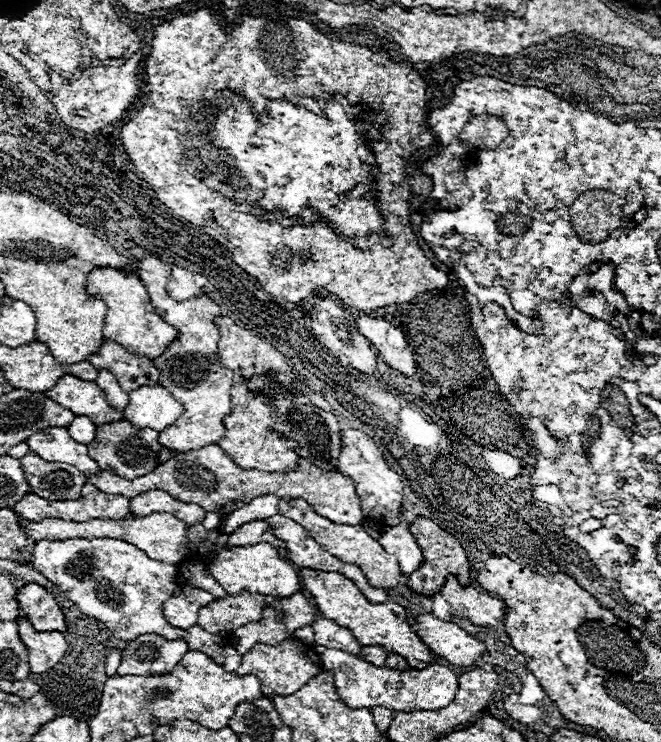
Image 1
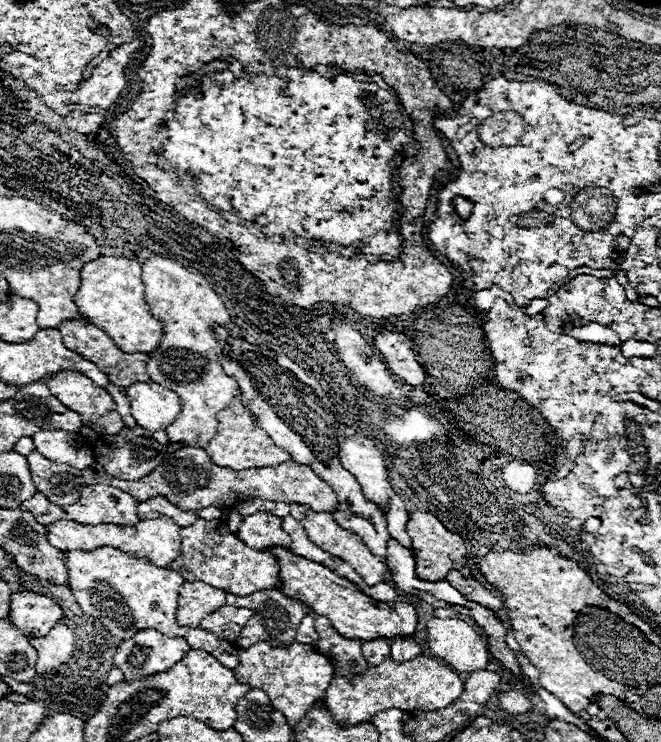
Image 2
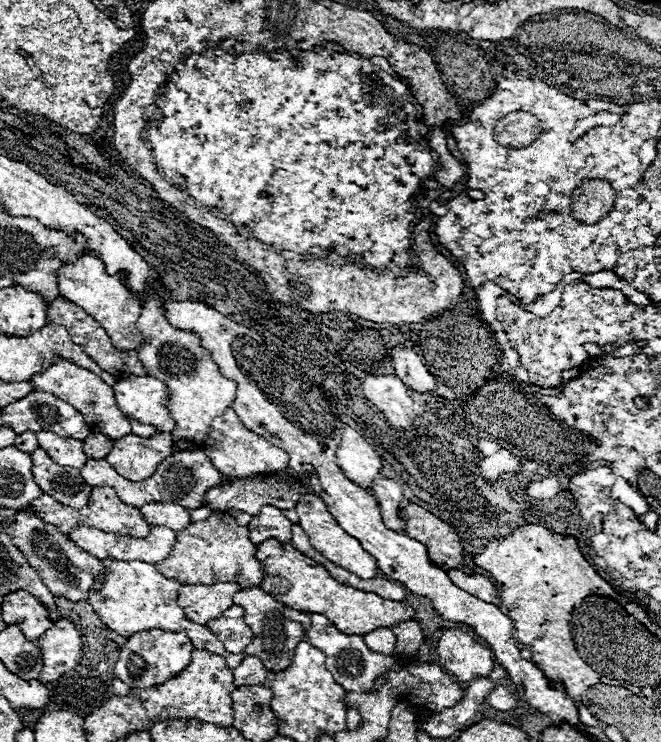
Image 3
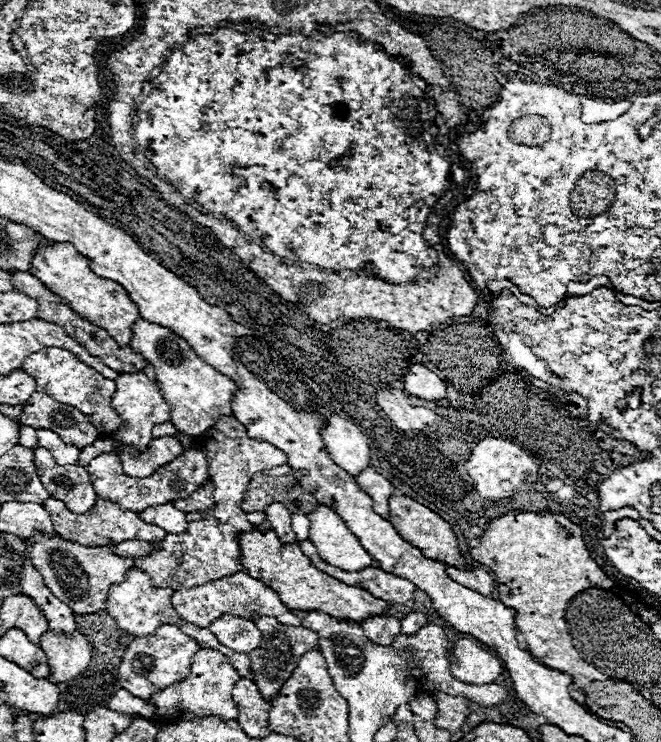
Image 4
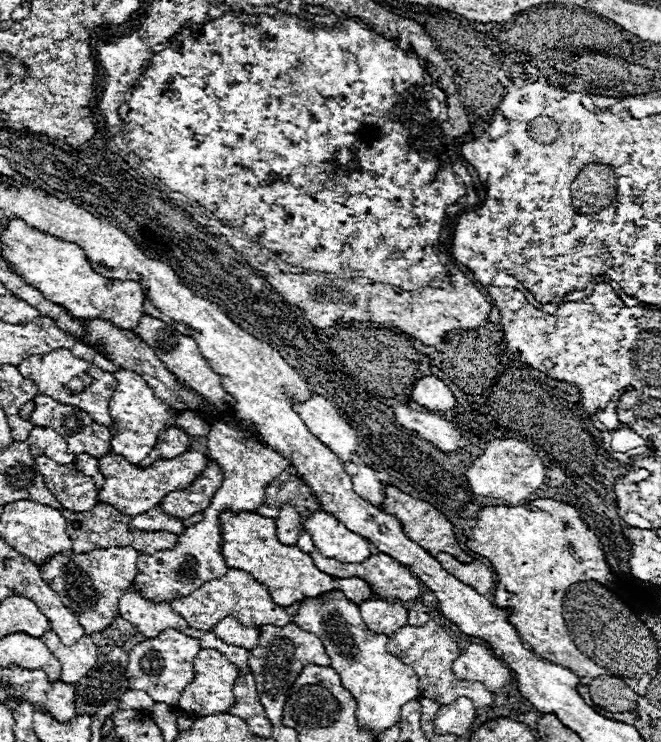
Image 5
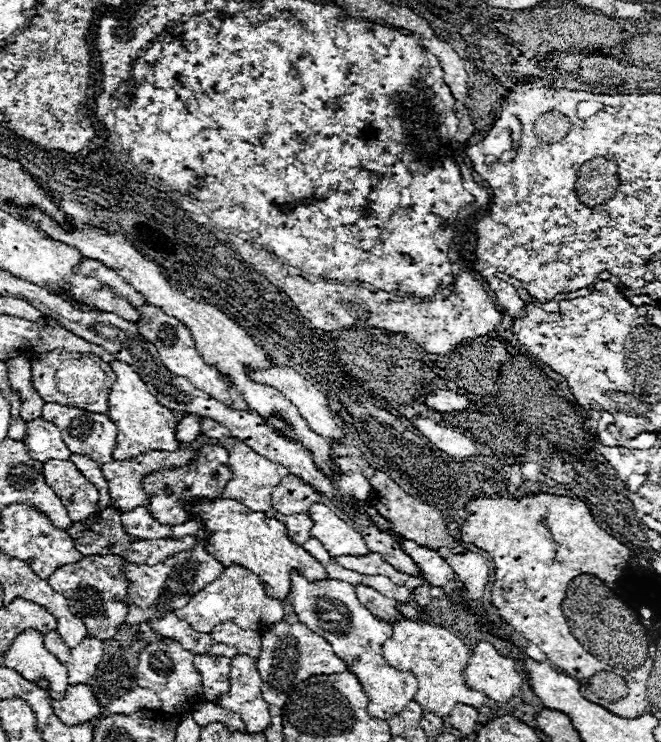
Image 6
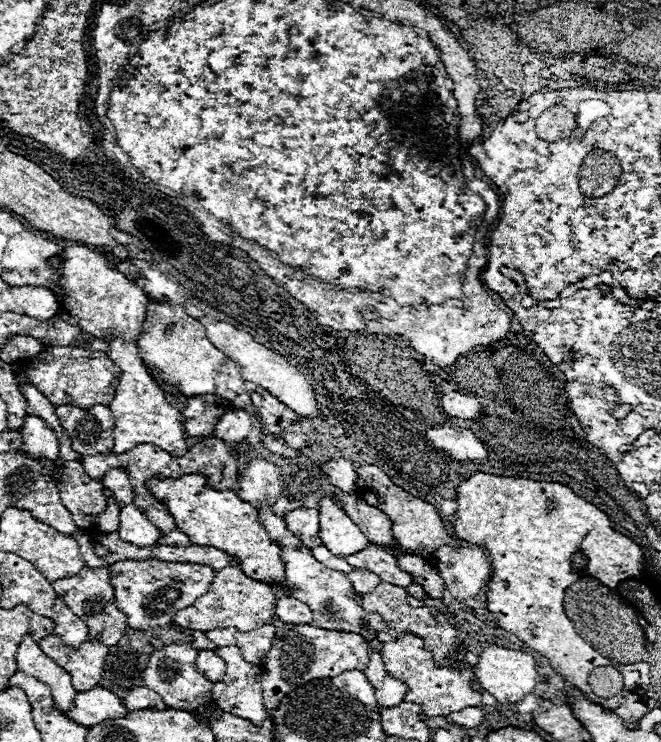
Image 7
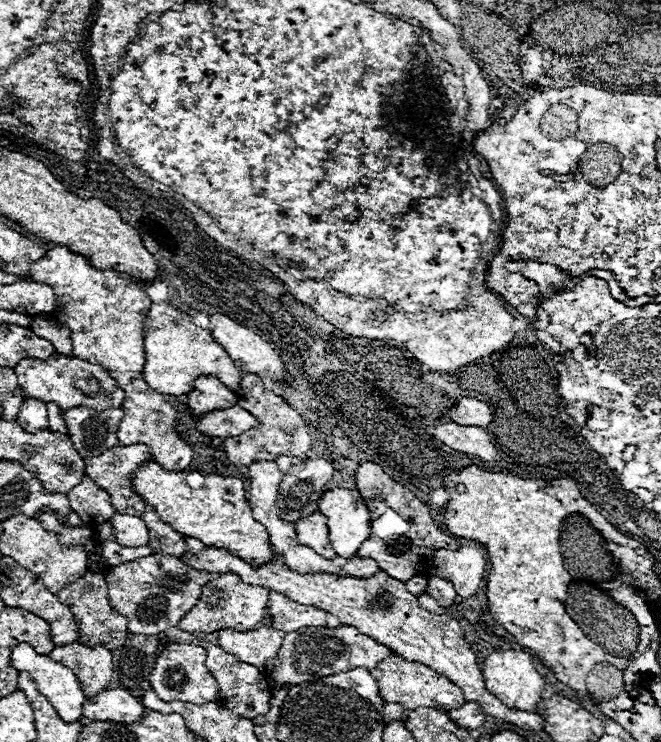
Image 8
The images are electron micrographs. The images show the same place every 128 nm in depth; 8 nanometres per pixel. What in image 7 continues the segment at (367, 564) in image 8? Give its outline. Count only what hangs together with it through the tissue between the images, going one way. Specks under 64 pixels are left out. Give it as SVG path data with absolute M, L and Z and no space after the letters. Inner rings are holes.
M352 570L350 574L348 574L348 580L352 582L352 586L354 586L354 590L358 592L358 594L366 594L366 592L370 592L370 590L374 590L382 580L376 576L376 574L372 574L370 570Z

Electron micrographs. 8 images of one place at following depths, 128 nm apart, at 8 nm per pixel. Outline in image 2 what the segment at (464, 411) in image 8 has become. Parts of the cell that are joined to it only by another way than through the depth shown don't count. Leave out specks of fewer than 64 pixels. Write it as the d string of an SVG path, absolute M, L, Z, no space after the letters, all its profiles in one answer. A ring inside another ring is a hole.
M384 332L376 336L376 348L382 352L392 374L402 378L410 386L422 386L426 372L416 360L412 342L400 332Z

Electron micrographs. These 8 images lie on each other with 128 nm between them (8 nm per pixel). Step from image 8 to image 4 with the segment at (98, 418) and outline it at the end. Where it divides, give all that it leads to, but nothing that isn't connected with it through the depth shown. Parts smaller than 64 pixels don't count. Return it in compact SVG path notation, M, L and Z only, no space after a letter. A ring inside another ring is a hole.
M44 392L32 394L32 398L24 404L24 414L18 422L36 430L56 430L56 434L60 434L64 442L78 448L86 448L100 438L100 432L88 422L88 418L78 408L60 404Z

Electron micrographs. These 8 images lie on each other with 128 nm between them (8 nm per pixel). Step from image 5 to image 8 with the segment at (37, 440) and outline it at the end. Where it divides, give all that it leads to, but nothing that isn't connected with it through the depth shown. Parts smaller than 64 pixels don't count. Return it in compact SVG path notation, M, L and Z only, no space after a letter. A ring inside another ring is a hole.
M26 398L20 406L20 414L18 414L16 422L20 422L20 426L24 426L24 430L32 430L32 432L46 430L48 428L46 404L36 398Z

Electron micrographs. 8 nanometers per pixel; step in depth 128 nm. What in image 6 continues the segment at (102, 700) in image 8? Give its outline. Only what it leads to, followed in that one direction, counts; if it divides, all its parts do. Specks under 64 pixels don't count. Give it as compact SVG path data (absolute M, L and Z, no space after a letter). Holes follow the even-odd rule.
M86 684L68 686L66 696L62 700L52 700L52 706L64 724L84 724L100 718L104 712L94 690Z

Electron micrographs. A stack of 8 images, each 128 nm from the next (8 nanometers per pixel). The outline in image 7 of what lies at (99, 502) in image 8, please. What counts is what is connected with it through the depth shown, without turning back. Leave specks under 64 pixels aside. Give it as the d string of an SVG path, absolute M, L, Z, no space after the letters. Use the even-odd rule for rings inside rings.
M64 462L64 480L58 484L60 498L64 500L64 506L68 506L74 522L78 528L84 528L88 524L86 518L96 518L108 508L108 500L104 496L102 482L92 480L86 476L80 462Z

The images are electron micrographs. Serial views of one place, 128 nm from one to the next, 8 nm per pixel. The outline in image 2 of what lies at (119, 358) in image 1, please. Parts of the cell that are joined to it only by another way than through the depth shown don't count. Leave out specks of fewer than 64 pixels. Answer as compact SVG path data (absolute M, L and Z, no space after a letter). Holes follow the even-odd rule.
M64 320L60 324L60 332L62 332L62 338L64 338L64 344L72 350L76 350L78 354L82 354L84 358L96 362L96 366L100 366L100 370L104 370L104 374L108 374L110 382L116 384L116 386L132 386L132 382L148 382L150 376L146 372L146 360L148 356L146 354L126 354L122 352L114 342L112 338L98 326L94 326L92 322L86 324L82 320Z

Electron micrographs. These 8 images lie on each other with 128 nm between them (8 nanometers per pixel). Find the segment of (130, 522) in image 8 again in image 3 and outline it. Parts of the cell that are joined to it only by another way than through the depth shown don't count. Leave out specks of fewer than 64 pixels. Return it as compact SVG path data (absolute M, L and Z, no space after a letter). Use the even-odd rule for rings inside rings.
M150 502L146 506L140 508L140 512L144 514L144 520L150 526L168 526L170 530L186 530L186 526L190 524L190 512L188 508L174 504L174 502Z

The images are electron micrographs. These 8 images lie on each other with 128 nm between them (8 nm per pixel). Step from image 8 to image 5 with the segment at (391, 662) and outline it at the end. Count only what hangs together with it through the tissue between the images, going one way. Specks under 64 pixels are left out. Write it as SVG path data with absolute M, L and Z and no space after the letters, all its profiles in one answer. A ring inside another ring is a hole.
M432 620L426 622L424 626L410 626L410 624L406 624L400 630L396 630L390 636L388 652L392 656L400 658L404 664L410 664L416 670L416 674L420 678L420 696L422 698L432 698L432 700L440 702L440 706L452 704L460 696L470 698L476 708L484 708L484 706L490 706L494 702L494 694L488 692L484 686L480 686L480 682L458 680L454 676L452 662L462 654L462 650L452 640L452 636L442 626L438 626Z

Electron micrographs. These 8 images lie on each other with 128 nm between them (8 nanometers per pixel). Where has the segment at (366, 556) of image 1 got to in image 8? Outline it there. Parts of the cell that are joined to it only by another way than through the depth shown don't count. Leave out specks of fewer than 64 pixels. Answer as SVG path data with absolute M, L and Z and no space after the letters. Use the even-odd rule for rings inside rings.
M334 488L322 494L318 510L328 518L330 542L338 556L350 558L370 536L368 506L358 490Z

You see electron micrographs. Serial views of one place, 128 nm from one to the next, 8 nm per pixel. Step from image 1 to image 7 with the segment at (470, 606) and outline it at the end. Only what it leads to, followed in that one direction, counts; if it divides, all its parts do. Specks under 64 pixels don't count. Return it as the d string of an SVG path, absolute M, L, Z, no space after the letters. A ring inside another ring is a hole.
M452 548L436 550L436 570L442 576L448 592L456 600L474 598L490 578L490 560L484 548Z

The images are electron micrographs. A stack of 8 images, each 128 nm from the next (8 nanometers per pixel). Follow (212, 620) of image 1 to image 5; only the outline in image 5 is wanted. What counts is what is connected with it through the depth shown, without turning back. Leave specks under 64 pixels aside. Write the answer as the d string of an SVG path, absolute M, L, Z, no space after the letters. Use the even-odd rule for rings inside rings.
M222 618L212 630L220 640L228 644L244 646L246 650L254 650L258 646L258 630L242 626L236 618Z

